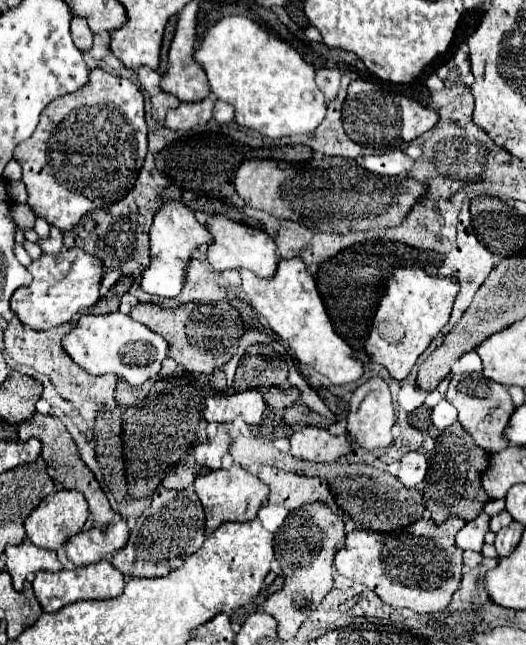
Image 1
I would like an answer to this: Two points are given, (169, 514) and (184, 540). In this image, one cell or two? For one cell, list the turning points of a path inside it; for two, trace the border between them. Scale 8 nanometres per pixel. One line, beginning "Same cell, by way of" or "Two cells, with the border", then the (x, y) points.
Same cell, by way of (175, 529)

